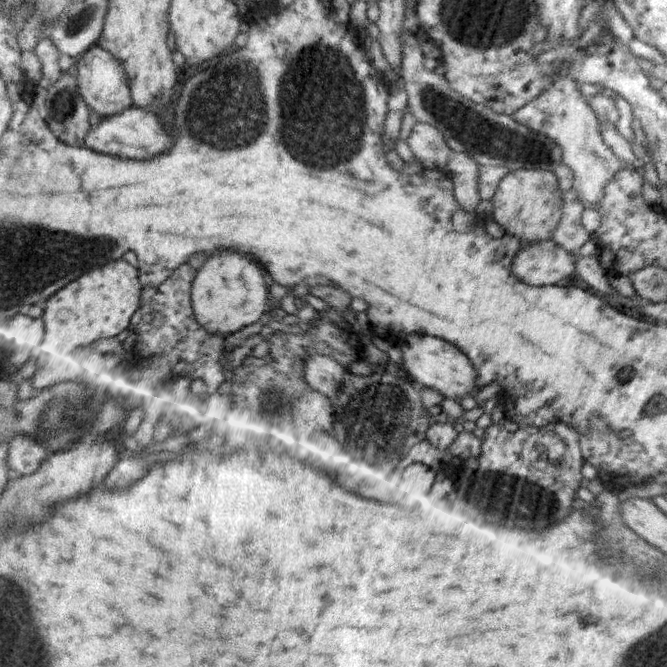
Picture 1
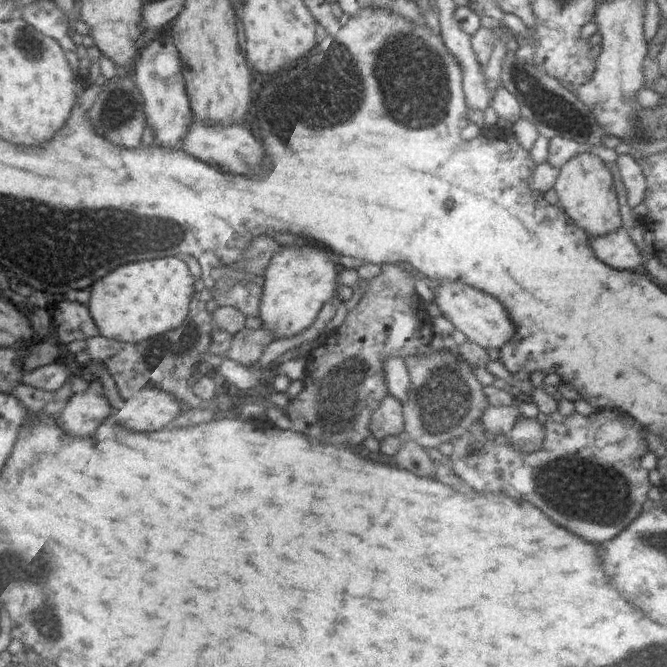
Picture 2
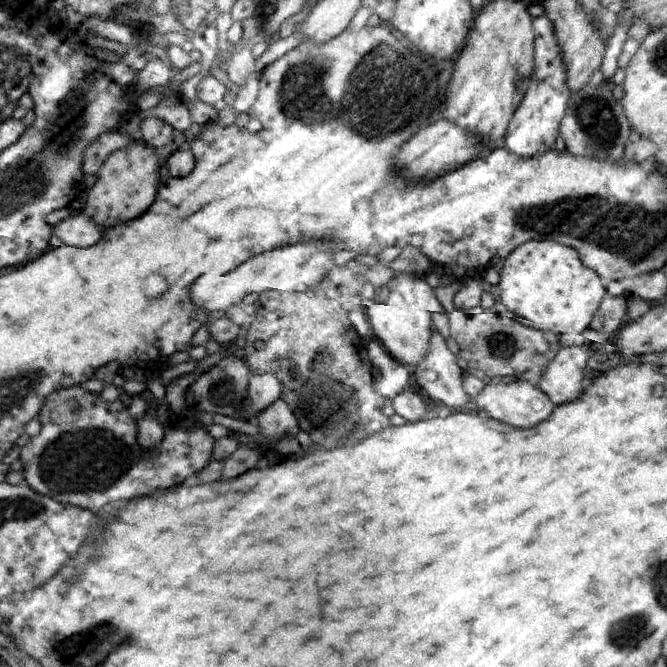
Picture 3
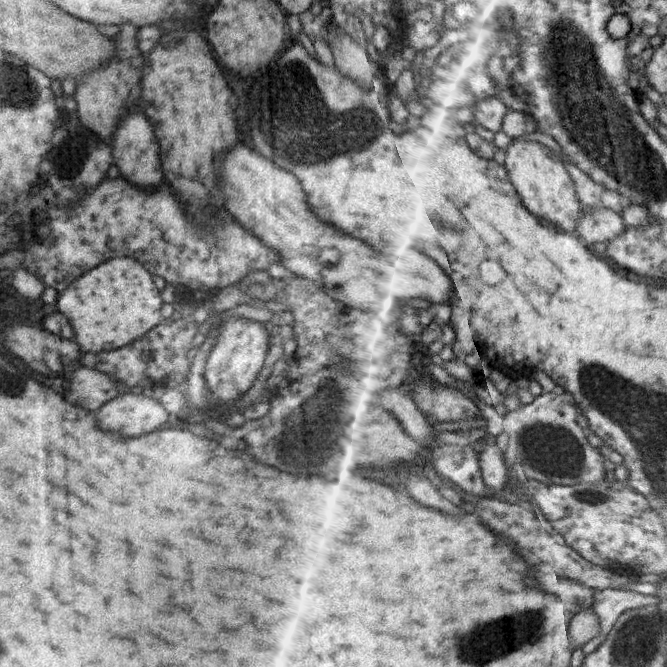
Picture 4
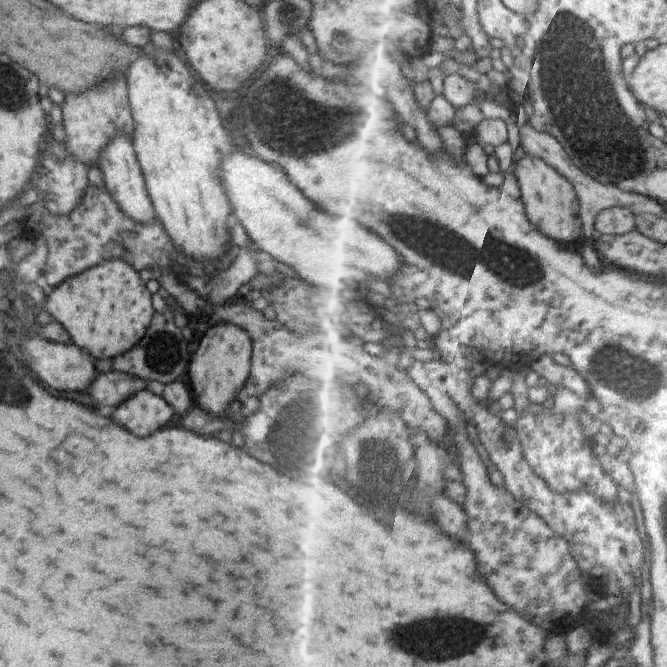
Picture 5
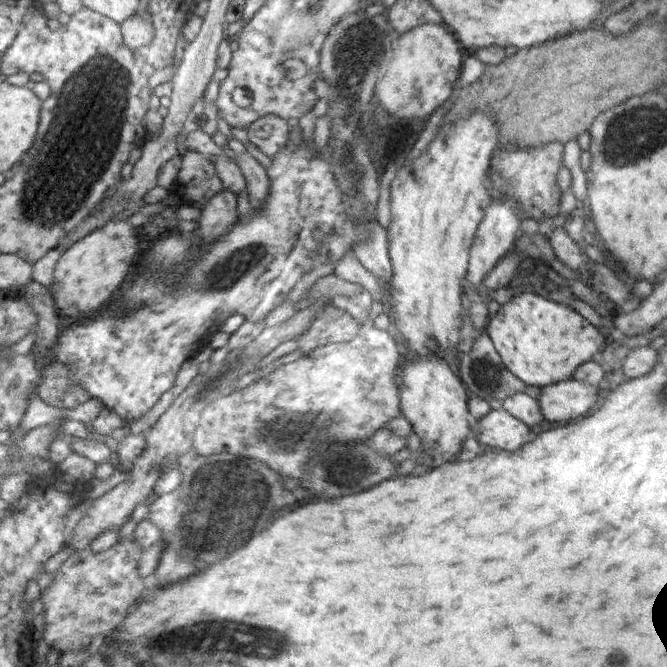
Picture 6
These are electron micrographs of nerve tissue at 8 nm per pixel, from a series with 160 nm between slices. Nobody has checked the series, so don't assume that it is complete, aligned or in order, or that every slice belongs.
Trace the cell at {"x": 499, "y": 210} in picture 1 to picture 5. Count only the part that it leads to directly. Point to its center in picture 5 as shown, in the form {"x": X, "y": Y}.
{"x": 550, "y": 202}

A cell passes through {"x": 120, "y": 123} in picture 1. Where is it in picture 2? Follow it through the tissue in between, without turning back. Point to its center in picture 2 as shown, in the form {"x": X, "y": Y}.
{"x": 232, "y": 148}

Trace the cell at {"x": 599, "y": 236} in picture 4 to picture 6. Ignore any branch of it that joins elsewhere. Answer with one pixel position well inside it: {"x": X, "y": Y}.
{"x": 9, "y": 272}

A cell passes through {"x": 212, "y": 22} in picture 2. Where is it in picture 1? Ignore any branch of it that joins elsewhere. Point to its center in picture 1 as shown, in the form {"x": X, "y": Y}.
{"x": 137, "y": 28}

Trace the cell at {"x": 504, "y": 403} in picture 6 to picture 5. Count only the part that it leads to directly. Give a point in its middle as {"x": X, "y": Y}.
{"x": 112, "y": 390}

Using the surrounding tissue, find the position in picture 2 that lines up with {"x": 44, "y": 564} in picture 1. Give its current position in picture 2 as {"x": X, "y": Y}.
{"x": 86, "y": 514}

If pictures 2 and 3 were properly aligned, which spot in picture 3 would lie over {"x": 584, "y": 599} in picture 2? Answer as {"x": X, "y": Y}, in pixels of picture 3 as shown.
{"x": 80, "y": 572}

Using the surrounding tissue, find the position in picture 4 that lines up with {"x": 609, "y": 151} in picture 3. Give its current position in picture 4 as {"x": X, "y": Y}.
{"x": 62, "y": 167}

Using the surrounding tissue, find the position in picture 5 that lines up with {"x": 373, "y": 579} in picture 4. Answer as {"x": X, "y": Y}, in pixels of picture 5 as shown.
{"x": 359, "y": 587}

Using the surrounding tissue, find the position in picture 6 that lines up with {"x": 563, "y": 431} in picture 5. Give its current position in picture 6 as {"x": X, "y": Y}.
{"x": 49, "y": 476}

